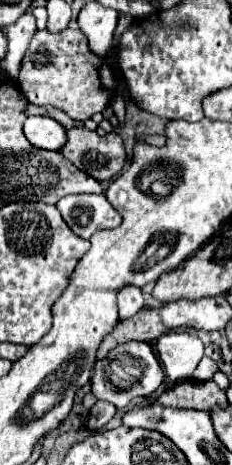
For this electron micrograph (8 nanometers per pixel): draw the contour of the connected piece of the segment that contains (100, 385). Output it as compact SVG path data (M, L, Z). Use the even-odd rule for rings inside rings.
M127 341L117 345L113 351L107 353L105 359L95 363L93 369L93 395L101 401L113 403L117 409L125 409L131 399L139 395L151 395L157 391L157 387L163 383L165 371L159 363L159 359L153 355L153 349L149 343L143 341Z

